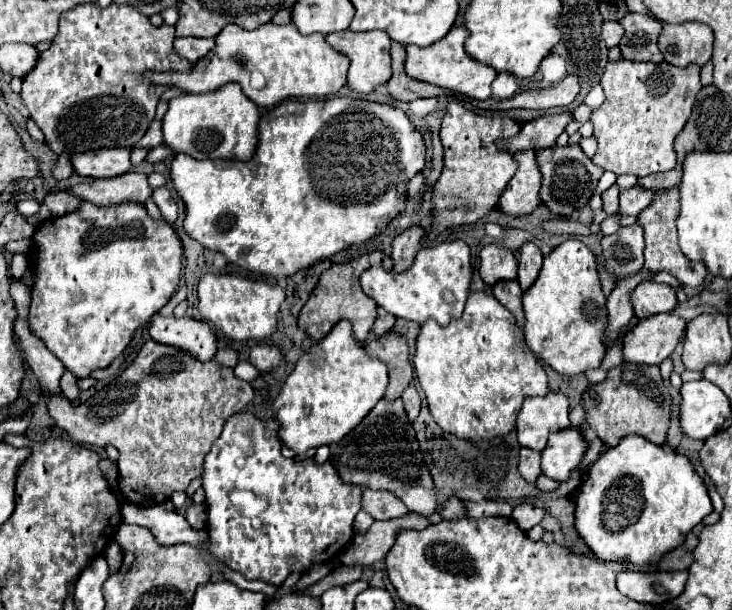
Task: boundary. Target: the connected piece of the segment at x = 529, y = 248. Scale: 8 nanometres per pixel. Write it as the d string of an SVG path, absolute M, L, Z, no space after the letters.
M525 243L519 251L519 285L521 289L529 289L533 283L535 283L535 277L539 275L539 269L541 269L541 261L543 261L543 255L539 251L539 247L535 243Z

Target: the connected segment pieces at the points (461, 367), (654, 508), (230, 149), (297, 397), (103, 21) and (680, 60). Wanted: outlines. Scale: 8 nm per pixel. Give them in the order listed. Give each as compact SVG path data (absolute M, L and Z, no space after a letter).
M469 293L463 317L451 321L447 327L441 327L437 321L431 319L423 323L415 347L417 349L413 365L421 389L427 397L429 411L443 431L453 433L459 439L481 441L487 437L493 439L499 435L507 435L515 429L515 419L523 405L523 399L549 393L547 373L539 365L535 353L531 353L531 349L527 347L523 331L515 323L515 317L503 305L499 305L499 301L491 297L491 293Z
M627 435L617 447L599 455L589 467L577 495L575 495L575 521L573 527L603 561L627 561L633 565L659 563L671 549L685 543L687 533L713 511L711 499L703 479L695 473L691 461L663 445L653 445L641 435Z
M227 83L213 93L185 93L169 101L163 117L163 143L175 153L191 153L195 159L249 161L255 153L259 107L251 103L239 85Z
M339 321L323 341L311 347L311 355L305 353L297 361L273 403L275 417L281 421L281 441L297 455L313 447L341 441L363 421L373 405L383 399L387 385L387 365L367 355L365 345L355 341L351 321Z
M85 3L75 9L61 13L59 33L53 45L39 55L39 61L27 77L23 77L21 101L29 109L31 119L45 133L45 143L57 155L75 155L85 151L95 151L103 147L129 147L133 149L147 131L155 117L155 107L167 87L151 83L145 73L149 71L191 71L191 63L173 51L175 27L161 25L153 27L149 17L131 9L129 5L111 3L109 7L99 7L97 3Z
M665 23L659 37L659 47L665 55L665 61L671 65L687 67L695 63L703 67L711 59L713 31L703 23Z

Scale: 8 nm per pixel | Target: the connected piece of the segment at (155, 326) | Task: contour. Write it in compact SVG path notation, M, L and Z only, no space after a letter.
M155 315L149 323L149 335L165 345L175 345L189 351L199 361L209 361L217 353L217 335L205 321L191 317Z

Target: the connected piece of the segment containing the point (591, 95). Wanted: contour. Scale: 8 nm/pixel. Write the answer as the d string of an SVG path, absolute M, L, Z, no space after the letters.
M595 85L595 87L587 93L587 97L585 97L585 105L589 105L591 109L597 109L599 103L603 103L603 89L601 89L601 85Z

